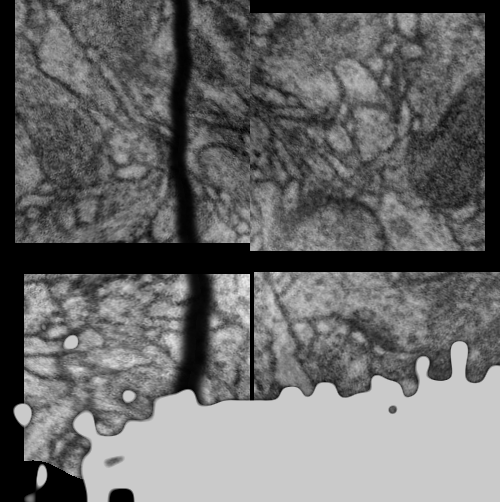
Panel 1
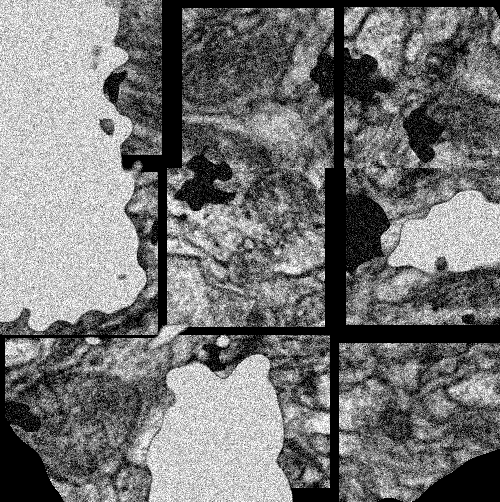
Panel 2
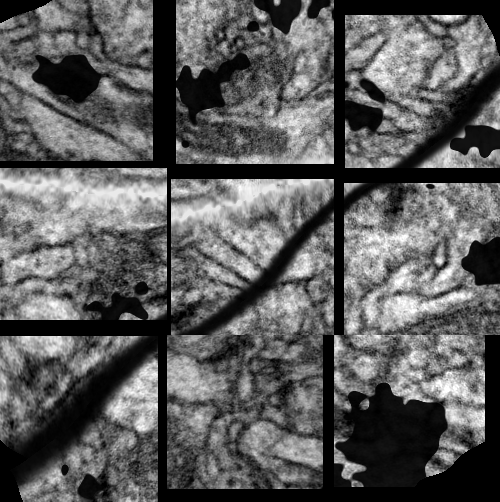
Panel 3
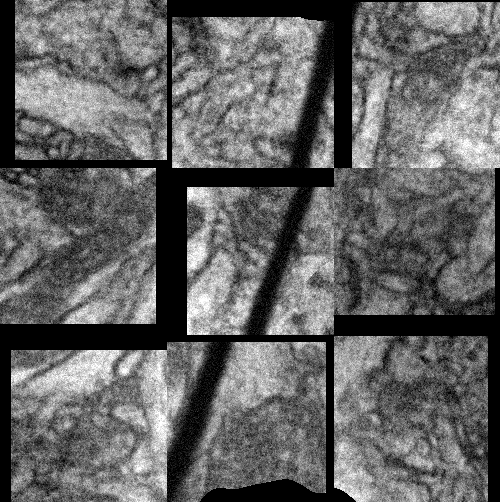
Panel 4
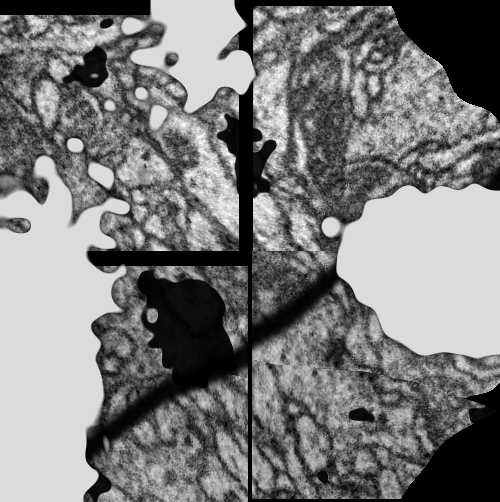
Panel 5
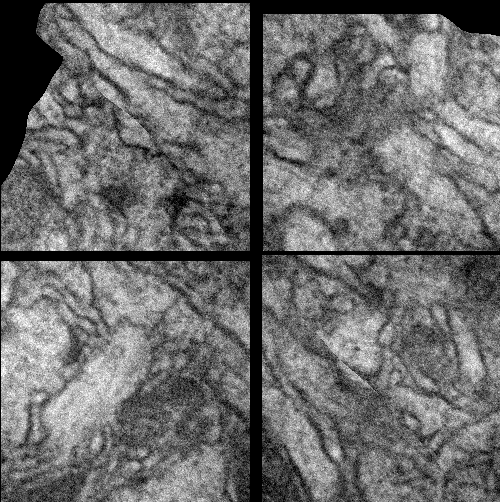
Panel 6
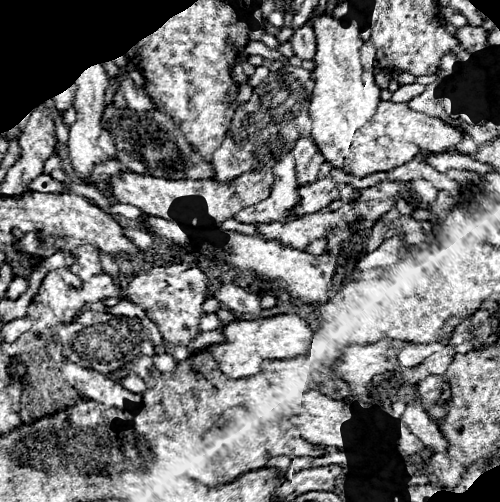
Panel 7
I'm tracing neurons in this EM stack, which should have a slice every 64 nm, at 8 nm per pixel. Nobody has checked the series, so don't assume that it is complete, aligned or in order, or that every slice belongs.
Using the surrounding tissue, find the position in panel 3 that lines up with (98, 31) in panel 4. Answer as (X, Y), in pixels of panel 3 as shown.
(379, 31)

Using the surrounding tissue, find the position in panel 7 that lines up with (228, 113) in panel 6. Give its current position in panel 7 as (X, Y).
(436, 329)

